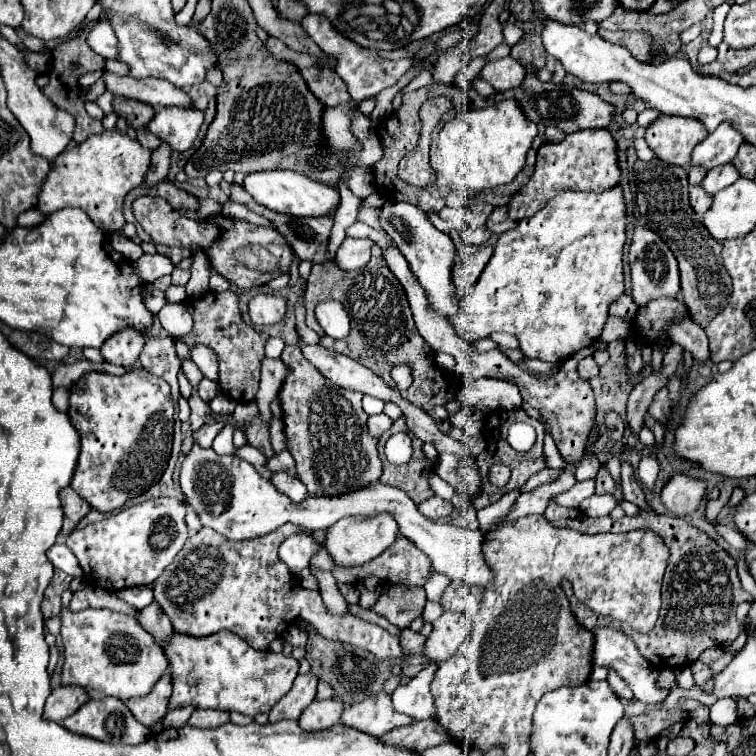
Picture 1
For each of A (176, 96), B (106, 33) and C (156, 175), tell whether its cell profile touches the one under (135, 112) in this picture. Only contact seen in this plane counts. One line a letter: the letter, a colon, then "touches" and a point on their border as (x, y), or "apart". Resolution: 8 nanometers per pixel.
A: touches (135, 99)
B: apart
C: apart

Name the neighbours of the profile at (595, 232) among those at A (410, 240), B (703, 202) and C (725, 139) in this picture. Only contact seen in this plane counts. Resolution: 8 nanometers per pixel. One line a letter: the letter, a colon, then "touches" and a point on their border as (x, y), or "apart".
A: touches (456, 311)
B: apart
C: apart

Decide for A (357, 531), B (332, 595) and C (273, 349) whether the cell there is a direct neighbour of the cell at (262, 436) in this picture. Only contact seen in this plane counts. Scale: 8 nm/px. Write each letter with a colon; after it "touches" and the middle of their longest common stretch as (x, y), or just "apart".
A: apart
B: apart
C: apart

